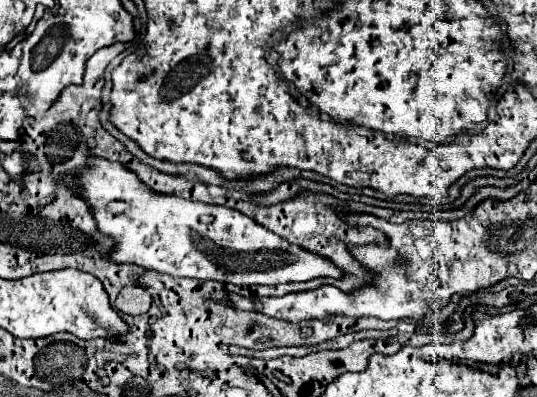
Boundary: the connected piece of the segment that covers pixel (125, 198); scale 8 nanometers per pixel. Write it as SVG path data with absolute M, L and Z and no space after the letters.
M91 157L89 167L75 177L75 187L91 205L99 231L115 239L111 259L117 263L135 263L175 277L215 279L233 285L279 285L315 277L343 277L343 271L331 259L289 243L235 209L151 193L119 163Z

